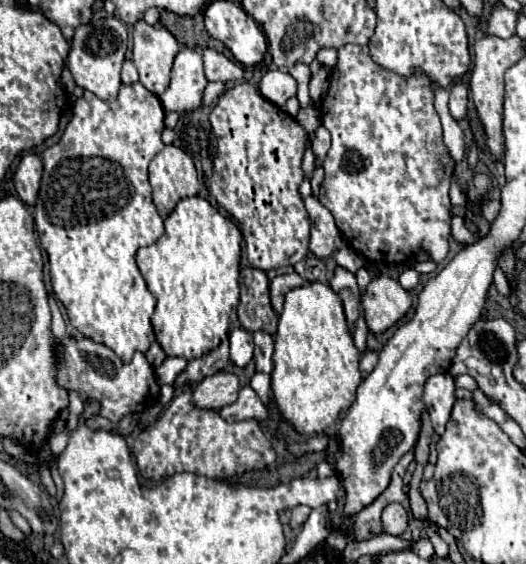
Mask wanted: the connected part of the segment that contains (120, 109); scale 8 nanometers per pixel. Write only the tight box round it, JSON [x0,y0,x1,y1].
[34,83,164,361]

